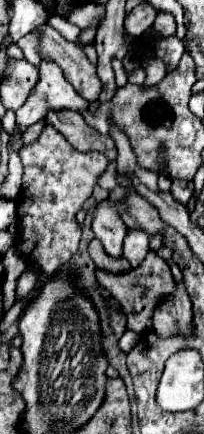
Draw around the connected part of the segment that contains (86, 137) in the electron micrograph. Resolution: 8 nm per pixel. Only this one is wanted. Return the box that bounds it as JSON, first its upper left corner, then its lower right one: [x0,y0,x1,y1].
[46,109,116,163]

